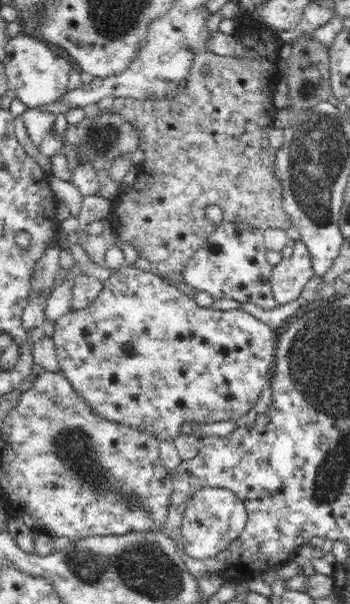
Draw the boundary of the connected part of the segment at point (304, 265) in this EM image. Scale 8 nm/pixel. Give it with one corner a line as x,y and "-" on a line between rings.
301,239
296,240
273,268
271,285
274,299
279,305
300,299
304,286
314,275
307,247

